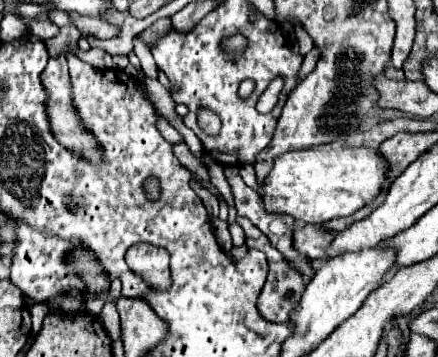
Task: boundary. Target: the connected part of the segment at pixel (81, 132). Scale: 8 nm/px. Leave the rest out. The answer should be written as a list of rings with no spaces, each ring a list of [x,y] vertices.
[[[64,55],[48,61],[46,69],[42,71],[42,85],[44,85],[44,91],[46,91],[46,113],[48,113],[48,119],[50,119],[50,127],[52,127],[54,137],[66,149],[82,155],[84,159],[92,161],[94,165],[100,165],[104,161],[102,159],[102,147],[100,147],[96,135],[92,131],[88,131],[86,125],[82,123],[82,119],[78,117],[78,109],[74,109],[74,103],[72,103],[72,81],[70,81],[68,63],[66,63],[66,57]]]

